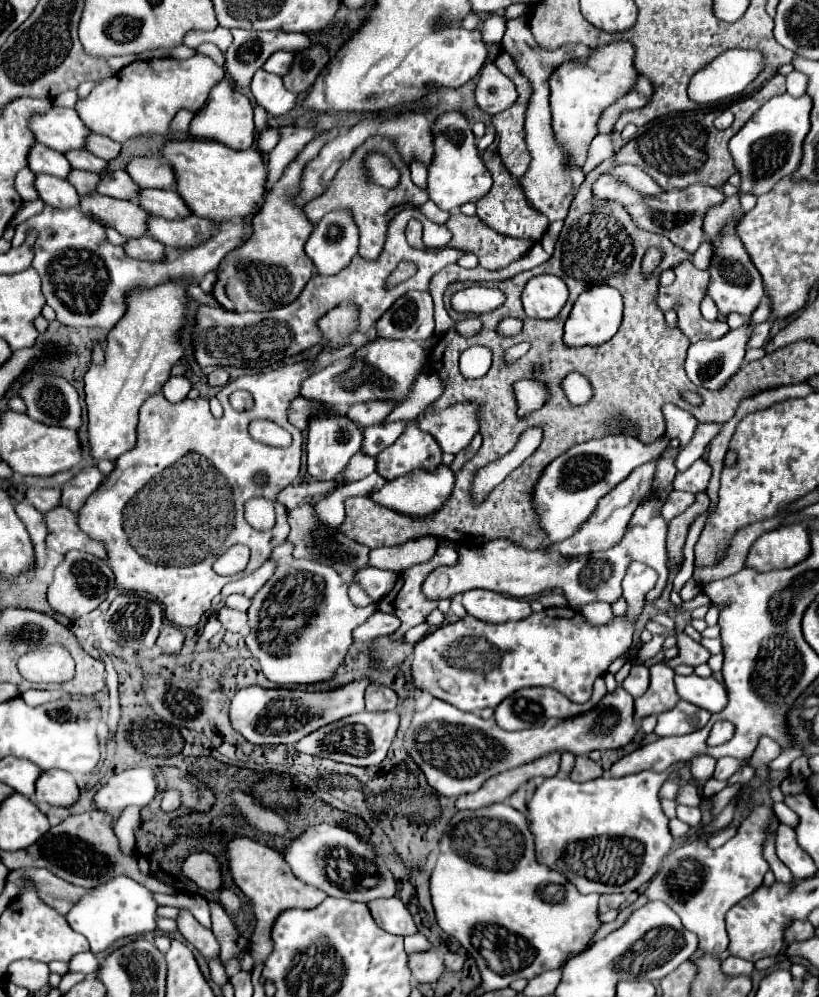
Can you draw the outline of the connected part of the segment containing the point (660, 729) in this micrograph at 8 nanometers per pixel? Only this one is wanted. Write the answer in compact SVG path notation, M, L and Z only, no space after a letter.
M678 701L672 709L658 715L658 725L654 733L658 737L668 735L686 735L694 729L702 729L710 719L710 713L706 709L700 709L692 703Z

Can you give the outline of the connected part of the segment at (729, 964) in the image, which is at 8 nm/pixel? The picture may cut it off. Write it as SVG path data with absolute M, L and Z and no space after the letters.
M729 956L722 961L721 969L726 975L750 975L754 969L754 963L738 959L738 957Z

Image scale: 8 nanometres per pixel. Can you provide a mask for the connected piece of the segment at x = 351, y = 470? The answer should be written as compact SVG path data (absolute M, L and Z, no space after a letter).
M356 453L356 455L350 459L346 471L344 471L338 479L346 477L346 479L352 483L352 481L359 481L364 479L364 477L368 477L370 473L374 473L374 459L372 459L372 457L366 457L364 453Z

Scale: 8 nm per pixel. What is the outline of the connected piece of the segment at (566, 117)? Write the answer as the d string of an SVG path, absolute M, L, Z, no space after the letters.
M614 41L590 49L590 57L578 57L558 65L550 79L550 115L556 145L568 157L568 165L582 169L586 163L590 141L598 135L598 119L606 107L630 93L640 73L634 67L634 47L630 41Z

